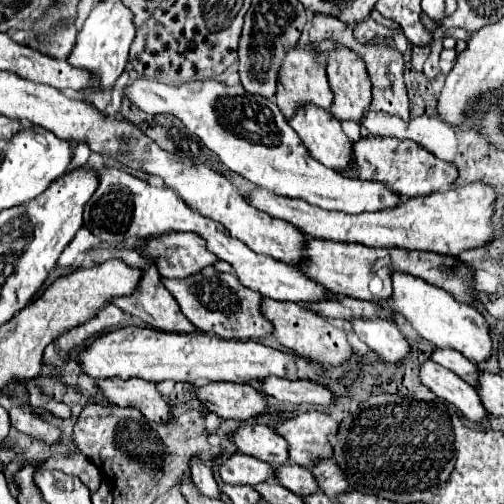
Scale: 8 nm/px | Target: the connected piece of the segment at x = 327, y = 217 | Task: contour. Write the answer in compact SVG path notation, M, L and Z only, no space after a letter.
M464 185L464 187L456 187L444 193L432 193L426 197L414 197L408 201L398 203L396 207L390 209L382 209L376 213L360 213L360 215L346 215L342 211L324 211L318 209L310 203L306 203L304 199L290 199L290 197L282 197L276 195L272 191L266 189L256 189L250 195L250 205L258 207L260 211L288 221L294 227L302 229L304 233L318 237L318 239L332 239L332 241L346 241L346 243L362 243L366 247L400 247L400 249L410 249L410 251L434 251L434 253L442 253L442 255L456 255L462 253L466 249L476 249L486 245L492 237L492 209L494 209L494 189L486 189L484 185Z

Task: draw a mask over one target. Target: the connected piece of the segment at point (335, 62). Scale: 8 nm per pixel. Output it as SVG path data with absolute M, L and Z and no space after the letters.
M332 47L330 55L328 55L326 71L328 71L328 81L330 81L330 87L334 93L330 113L334 117L338 117L340 121L350 119L350 121L360 123L364 111L370 107L370 77L368 77L364 61L348 47Z

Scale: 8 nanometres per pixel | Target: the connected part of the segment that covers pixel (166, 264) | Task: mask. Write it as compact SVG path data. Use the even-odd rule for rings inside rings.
M178 231L162 233L150 239L140 253L154 259L162 277L174 279L186 279L216 261L216 257L206 251L206 241L202 241L202 237Z

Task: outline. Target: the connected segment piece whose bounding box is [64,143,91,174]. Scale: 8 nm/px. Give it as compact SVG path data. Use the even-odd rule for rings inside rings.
M79 143L78 145L76 145L73 150L73 158L71 160L71 163L69 164L64 174L67 174L79 167L85 166L90 154L91 150L88 145L86 145L86 143Z

